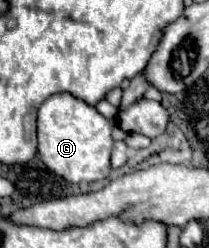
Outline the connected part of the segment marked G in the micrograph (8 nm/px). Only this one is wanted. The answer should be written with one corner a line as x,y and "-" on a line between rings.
59,92
49,96
39,108
37,154
51,172
63,176
71,184
105,180
111,172
109,166
109,156
113,146
111,130
113,122
103,114
99,114
95,106
89,106
87,102
69,92

